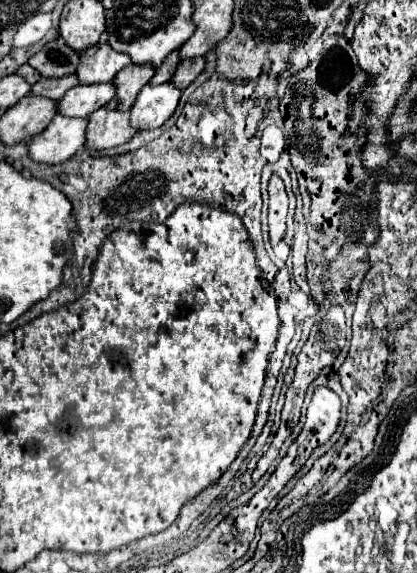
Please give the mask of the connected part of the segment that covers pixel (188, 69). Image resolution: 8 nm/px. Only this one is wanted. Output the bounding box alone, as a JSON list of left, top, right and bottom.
[170,58,204,88]

